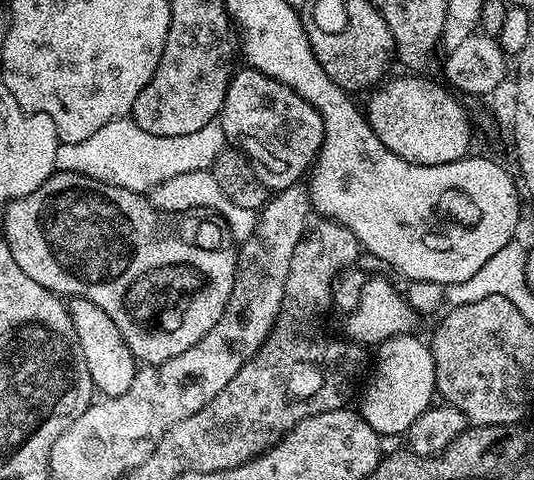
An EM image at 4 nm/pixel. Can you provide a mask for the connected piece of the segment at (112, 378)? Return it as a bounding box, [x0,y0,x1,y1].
[67,298,138,398]

